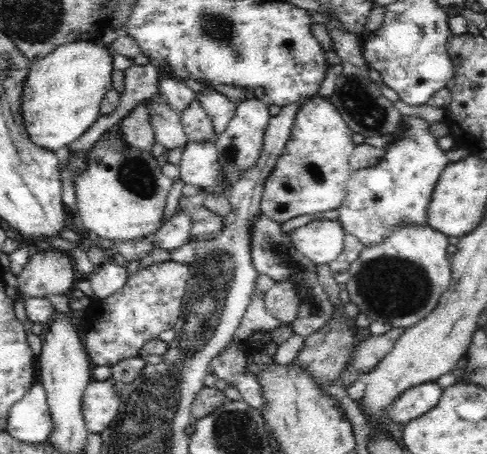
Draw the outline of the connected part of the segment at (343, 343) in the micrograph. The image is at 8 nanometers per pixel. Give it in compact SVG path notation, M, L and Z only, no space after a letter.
M323 264L322 266L318 266L317 271L320 284L322 284L328 299L331 300L335 309L333 311L333 316L328 320L328 323L325 323L324 327L321 327L322 329L312 333L312 335L305 339L304 348L298 353L297 357L292 361L292 364L294 364L294 366L302 366L302 368L306 368L308 374L314 378L314 382L322 388L322 392L327 394L326 386L330 382L335 381L340 383L340 373L348 368L349 357L352 355L356 346L354 345L354 335L350 333L348 324L346 324L346 321L342 316L344 307L339 298L342 285L338 285L338 281L334 280L329 265Z

